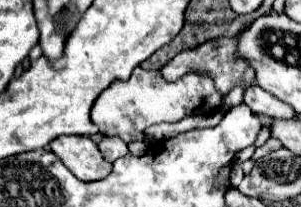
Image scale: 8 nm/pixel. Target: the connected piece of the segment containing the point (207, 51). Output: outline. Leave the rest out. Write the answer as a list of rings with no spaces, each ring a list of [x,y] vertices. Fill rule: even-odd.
[[[219,37],[215,41],[207,41],[195,49],[189,49],[189,51],[183,51],[179,55],[175,55],[163,69],[161,69],[161,75],[165,81],[177,81],[179,77],[183,77],[185,73],[199,73],[199,75],[207,75],[213,79],[215,83],[215,89],[221,93],[221,95],[227,95],[235,85],[239,83],[249,83],[253,81],[253,73],[251,69],[247,69],[247,65],[243,65],[243,61],[235,59],[235,43],[233,39],[227,39],[227,37]]]

